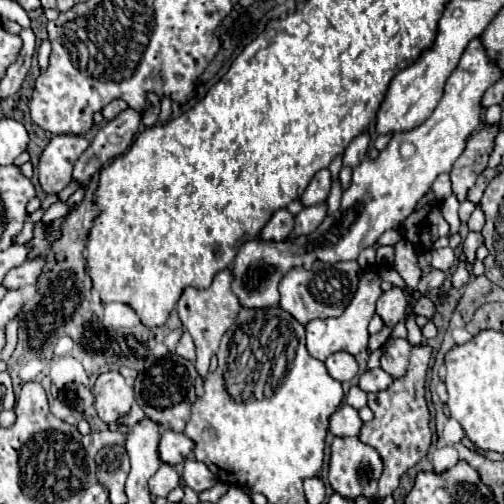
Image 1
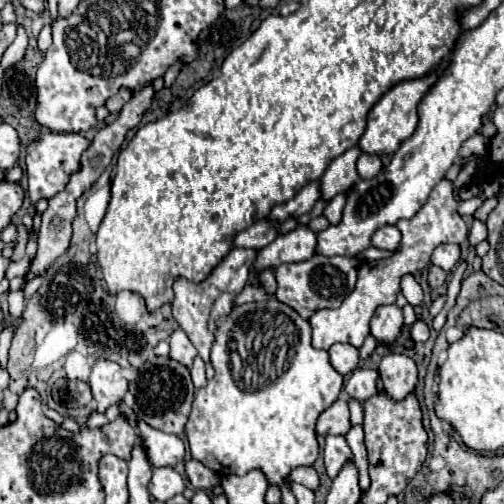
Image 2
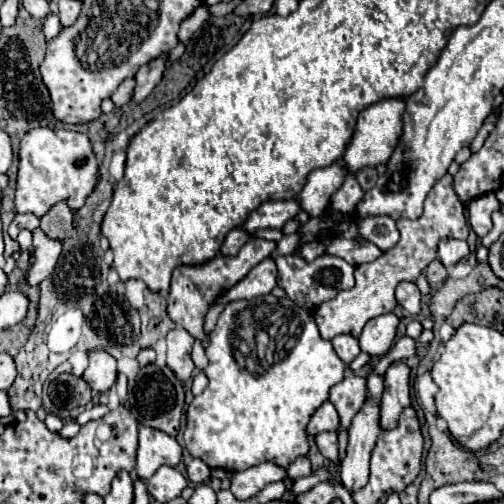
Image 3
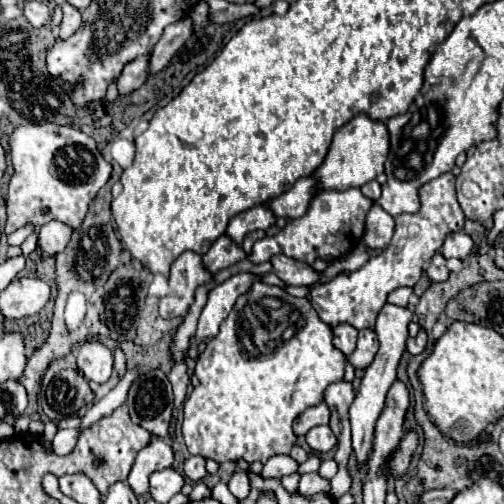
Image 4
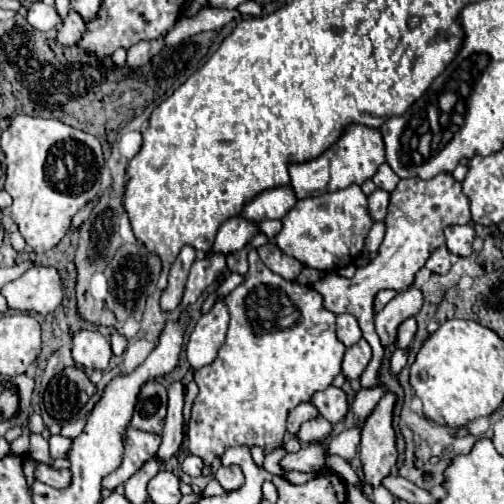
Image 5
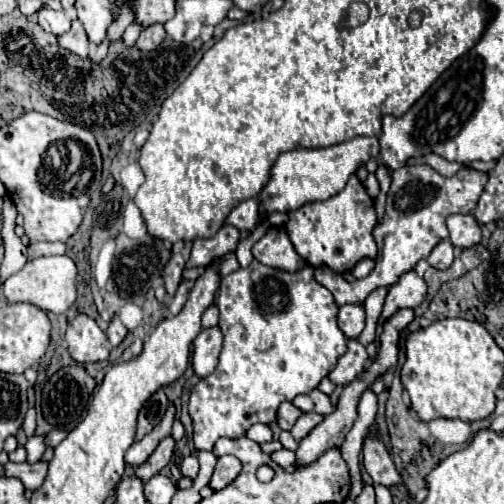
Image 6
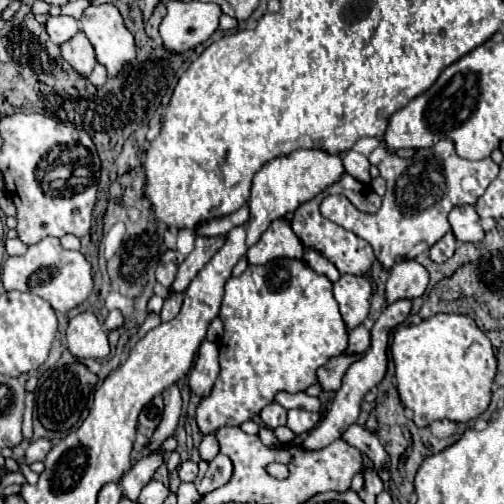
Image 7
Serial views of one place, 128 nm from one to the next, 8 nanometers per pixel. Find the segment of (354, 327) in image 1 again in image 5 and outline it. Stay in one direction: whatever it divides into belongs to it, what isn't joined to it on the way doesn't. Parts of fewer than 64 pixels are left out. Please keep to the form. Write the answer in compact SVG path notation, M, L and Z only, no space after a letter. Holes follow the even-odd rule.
M442 172L430 180L410 178L400 180L396 190L390 194L390 206L386 216L386 236L378 248L378 252L370 258L366 266L360 266L354 278L344 278L334 272L326 274L322 280L314 284L314 290L322 294L324 308L338 314L352 312L356 316L362 336L372 346L372 360L364 374L360 376L362 388L376 384L376 370L380 358L384 356L380 338L374 330L374 298L380 290L396 290L402 292L412 286L414 274L426 264L430 254L444 244L444 226L454 224L468 224L470 222L470 204L468 198L462 194L462 186L450 174Z

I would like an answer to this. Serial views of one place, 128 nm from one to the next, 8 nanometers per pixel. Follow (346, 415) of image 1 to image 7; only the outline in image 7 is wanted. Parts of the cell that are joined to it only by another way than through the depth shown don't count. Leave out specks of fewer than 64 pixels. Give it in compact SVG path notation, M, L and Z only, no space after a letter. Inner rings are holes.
M272 402L272 404L268 404L268 406L260 412L260 418L264 420L264 424L266 424L268 428L274 430L274 428L286 424L286 414L288 414L288 410L286 410L284 406Z

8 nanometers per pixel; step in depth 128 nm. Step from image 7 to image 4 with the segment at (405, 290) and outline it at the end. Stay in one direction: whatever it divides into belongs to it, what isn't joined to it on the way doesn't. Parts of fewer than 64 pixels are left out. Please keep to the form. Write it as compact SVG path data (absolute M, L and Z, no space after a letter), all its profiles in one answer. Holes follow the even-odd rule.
M386 304L382 312L378 314L376 320L376 334L380 340L380 350L374 358L374 362L366 368L366 374L362 376L362 384L358 388L358 394L350 406L350 424L352 424L352 448L354 448L354 458L358 466L368 464L368 456L372 454L372 440L374 440L374 430L376 430L376 420L380 418L380 412L384 410L384 400L388 394L388 388L396 380L396 366L402 358L402 352L406 350L406 340L408 340L408 324L412 320L412 310Z

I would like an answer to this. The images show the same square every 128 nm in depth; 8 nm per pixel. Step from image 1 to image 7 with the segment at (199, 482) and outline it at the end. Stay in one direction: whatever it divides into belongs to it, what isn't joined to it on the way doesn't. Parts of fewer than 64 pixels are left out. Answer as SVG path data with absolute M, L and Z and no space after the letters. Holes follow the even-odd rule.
M186 460L178 466L178 474L180 474L182 482L194 482L194 478L198 474L198 464L192 460Z

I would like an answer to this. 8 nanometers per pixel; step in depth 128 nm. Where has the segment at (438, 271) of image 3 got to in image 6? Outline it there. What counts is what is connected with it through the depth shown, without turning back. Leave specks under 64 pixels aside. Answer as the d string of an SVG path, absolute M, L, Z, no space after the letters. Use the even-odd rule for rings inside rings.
M442 240L428 256L428 264L436 270L448 270L452 260L454 260L454 254L452 254L454 246L450 244L450 240Z

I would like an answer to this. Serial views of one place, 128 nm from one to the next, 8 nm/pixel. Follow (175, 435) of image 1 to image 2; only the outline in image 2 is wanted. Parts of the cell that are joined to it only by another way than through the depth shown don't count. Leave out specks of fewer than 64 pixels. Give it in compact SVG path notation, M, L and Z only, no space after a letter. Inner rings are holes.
M124 402L119 405L119 408L124 417L136 420L140 442L144 444L148 460L150 460L152 466L176 466L178 462L184 460L186 446L180 440L180 436L160 432L160 430L144 424L144 422L140 422L132 409Z

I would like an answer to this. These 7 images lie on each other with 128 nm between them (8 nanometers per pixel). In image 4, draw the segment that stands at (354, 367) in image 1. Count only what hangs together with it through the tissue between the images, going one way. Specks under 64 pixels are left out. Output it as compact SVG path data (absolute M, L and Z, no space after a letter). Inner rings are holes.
M340 324L334 328L334 346L348 358L354 348L356 348L356 338L358 338L358 330L348 326L348 324Z

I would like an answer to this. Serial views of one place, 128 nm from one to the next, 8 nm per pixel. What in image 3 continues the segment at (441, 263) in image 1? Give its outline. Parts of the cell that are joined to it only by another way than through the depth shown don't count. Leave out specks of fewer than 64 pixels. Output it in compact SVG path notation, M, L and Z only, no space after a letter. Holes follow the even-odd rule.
M442 240L438 246L438 260L448 268L468 256L468 244L466 240Z

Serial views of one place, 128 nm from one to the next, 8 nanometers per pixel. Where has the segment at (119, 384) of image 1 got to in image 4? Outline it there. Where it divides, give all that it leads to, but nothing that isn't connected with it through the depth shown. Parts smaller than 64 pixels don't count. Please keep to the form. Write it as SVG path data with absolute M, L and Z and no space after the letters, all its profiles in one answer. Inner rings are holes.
M98 340L86 342L78 352L78 370L86 376L86 380L104 384L108 382L114 368L112 352Z

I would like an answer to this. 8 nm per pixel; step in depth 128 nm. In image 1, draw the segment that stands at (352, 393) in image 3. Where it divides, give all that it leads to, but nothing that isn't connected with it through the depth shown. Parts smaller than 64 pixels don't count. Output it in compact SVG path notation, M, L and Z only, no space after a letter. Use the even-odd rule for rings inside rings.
M374 368L370 372L364 372L362 378L358 380L358 386L364 392L380 392L384 388L388 388L388 384L392 384L392 376L388 376L388 372L384 372L382 368Z

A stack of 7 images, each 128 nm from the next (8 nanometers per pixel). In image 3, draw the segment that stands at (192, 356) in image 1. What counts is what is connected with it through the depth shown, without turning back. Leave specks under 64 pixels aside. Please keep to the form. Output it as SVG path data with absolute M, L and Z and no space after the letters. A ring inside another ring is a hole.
M176 326L174 330L168 332L166 342L168 342L168 352L166 352L168 368L172 368L182 382L186 382L194 370L194 362L190 358L194 338L182 326Z

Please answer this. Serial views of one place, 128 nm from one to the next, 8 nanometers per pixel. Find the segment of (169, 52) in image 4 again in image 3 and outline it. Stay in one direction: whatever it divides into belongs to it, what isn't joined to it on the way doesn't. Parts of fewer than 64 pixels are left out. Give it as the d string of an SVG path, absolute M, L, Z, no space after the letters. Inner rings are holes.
M166 54L152 60L150 64L142 66L136 74L136 88L134 88L134 96L132 96L132 102L140 104L142 100L146 100L150 96L150 92L158 86L162 74L164 74L164 60L166 60Z

